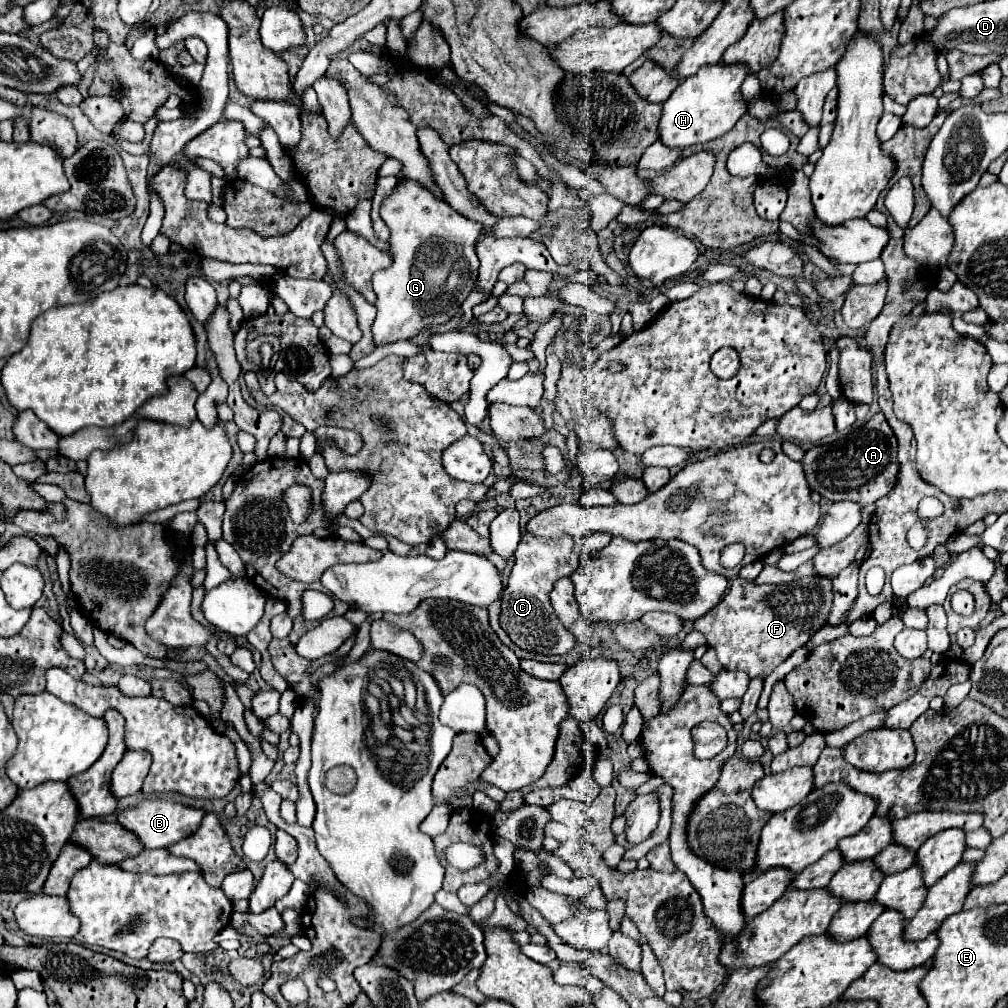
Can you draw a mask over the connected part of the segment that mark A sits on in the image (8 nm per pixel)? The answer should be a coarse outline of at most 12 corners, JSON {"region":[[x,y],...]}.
{"region":[[883,413],[801,459],[811,491],[867,507],[893,489]]}

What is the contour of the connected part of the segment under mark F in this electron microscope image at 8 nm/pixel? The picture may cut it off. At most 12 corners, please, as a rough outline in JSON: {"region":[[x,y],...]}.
{"region":[[737,577],[695,621],[727,671],[767,677],[827,623],[831,577]]}

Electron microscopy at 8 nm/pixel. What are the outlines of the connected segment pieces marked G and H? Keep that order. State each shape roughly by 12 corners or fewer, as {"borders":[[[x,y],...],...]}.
{"borders":[[[401,181],[381,207],[375,347],[455,317],[477,223]],[[743,65],[687,77],[663,103],[659,141],[713,141],[747,113]]]}

